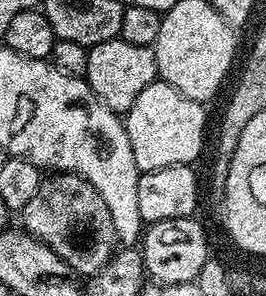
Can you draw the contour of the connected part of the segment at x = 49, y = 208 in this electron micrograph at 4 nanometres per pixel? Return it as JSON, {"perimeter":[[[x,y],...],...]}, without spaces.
{"perimeter":[[[55,172],[44,175],[41,186],[37,186],[37,195],[21,209],[22,227],[30,235],[36,236],[53,254],[57,254],[69,265],[71,271],[83,278],[90,278],[110,262],[117,251],[117,237],[113,218],[109,214],[109,206],[105,206],[105,198],[97,194],[97,190],[88,180],[73,172]]]}

